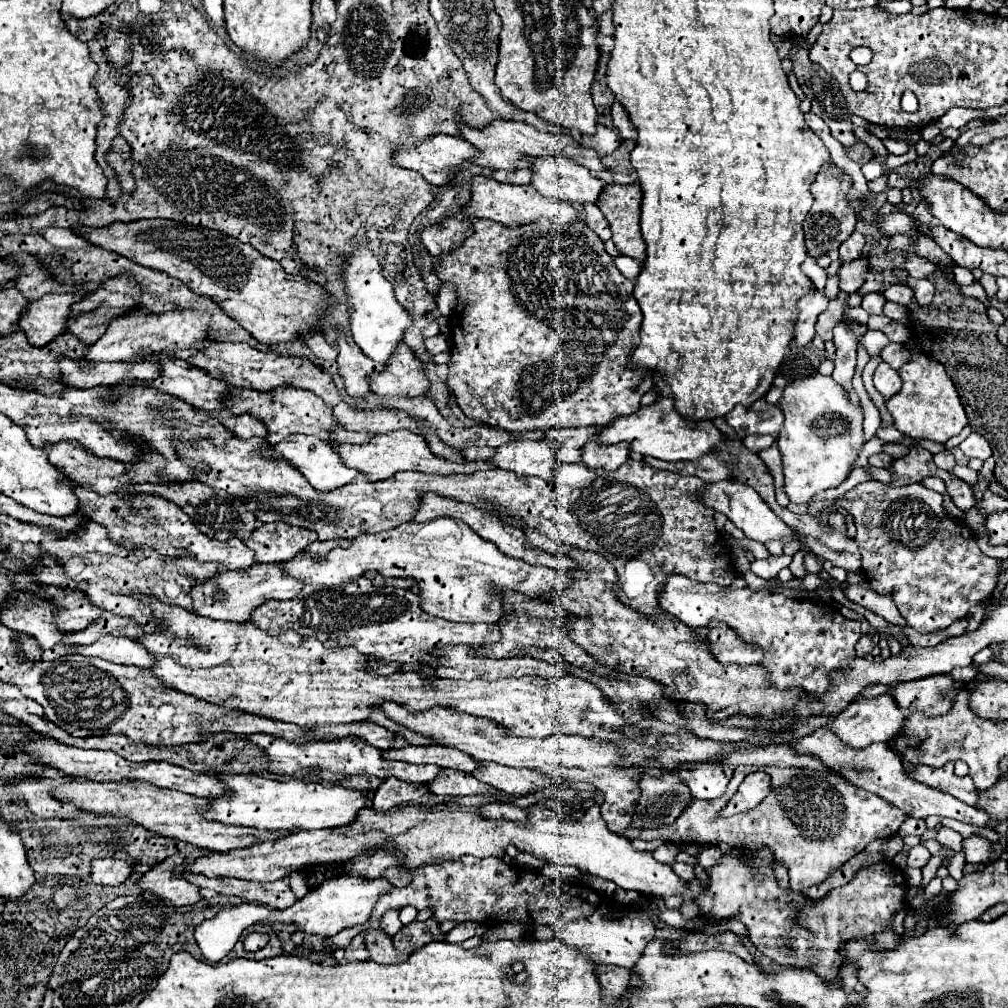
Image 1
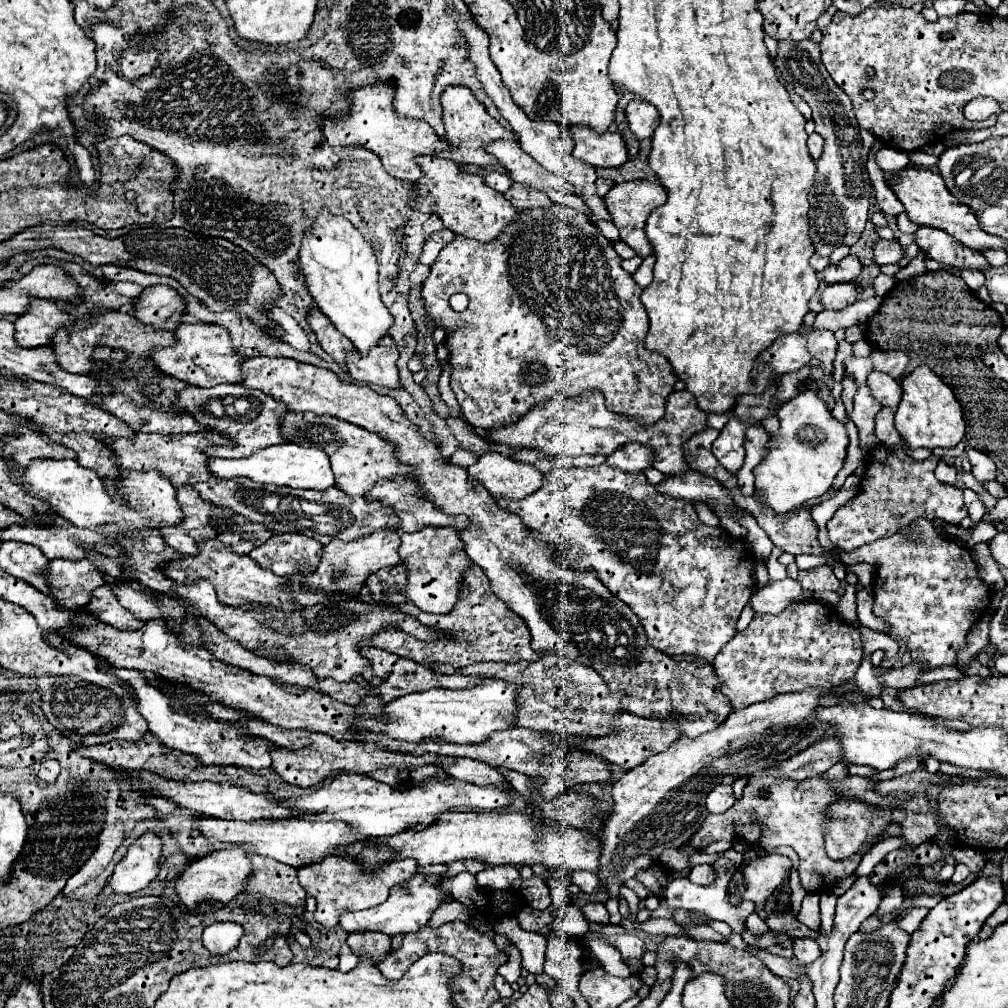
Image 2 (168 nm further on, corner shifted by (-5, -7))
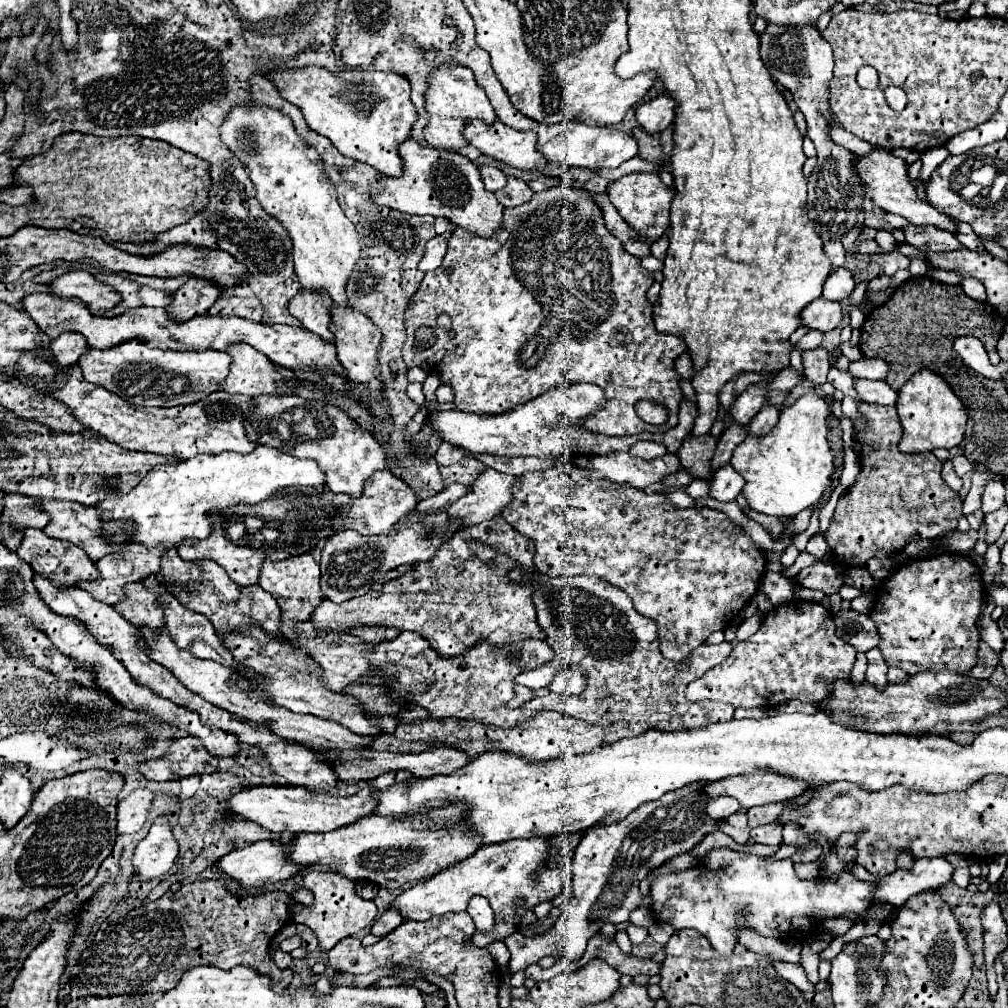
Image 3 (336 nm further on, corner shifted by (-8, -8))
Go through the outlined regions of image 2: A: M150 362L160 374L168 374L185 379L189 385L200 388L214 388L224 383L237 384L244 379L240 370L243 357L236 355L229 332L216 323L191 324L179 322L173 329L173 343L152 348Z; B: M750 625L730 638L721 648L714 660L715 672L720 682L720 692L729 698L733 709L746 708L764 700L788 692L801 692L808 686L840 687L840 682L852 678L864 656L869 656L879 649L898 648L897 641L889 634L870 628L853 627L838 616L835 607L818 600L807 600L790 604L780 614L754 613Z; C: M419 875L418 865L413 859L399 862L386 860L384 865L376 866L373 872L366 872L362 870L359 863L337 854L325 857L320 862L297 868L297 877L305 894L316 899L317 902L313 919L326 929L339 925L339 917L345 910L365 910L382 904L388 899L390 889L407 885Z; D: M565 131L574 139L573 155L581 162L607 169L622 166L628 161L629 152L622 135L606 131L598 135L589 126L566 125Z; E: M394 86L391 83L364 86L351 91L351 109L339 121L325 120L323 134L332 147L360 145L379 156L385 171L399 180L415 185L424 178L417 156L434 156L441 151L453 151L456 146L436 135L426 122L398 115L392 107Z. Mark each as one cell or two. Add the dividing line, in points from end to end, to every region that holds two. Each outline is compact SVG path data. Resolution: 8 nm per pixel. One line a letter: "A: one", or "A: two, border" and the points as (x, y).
A: one
B: two, border (860, 628), (860, 641), (864, 655)
C: one
D: one
E: one

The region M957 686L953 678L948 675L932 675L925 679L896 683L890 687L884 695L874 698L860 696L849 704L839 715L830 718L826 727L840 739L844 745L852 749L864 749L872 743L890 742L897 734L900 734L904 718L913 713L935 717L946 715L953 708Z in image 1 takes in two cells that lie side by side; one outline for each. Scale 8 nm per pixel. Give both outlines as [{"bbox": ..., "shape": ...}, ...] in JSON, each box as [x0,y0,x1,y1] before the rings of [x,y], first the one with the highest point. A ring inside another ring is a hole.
[{"bbox":[890,675,957,718],"shape":[[[932,675],[925,679],[896,683],[890,694],[904,718],[913,713],[935,717],[946,715],[953,708],[957,686],[948,675]]]},{"bbox":[826,690,904,749],"shape":[[[890,690],[884,695],[874,698],[866,698],[860,696],[853,703],[849,704],[839,715],[830,718],[830,722],[826,727],[840,739],[844,745],[848,745],[852,749],[864,749],[872,743],[890,742],[897,734],[900,734],[902,725],[904,724],[904,716],[895,703]]]}]

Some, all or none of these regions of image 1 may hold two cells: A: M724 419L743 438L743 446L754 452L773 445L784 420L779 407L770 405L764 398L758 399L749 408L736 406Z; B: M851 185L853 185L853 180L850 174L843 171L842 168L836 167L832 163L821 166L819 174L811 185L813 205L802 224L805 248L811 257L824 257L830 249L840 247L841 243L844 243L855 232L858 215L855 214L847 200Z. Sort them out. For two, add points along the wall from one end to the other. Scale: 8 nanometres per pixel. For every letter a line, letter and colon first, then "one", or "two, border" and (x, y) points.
A: two, border (743, 438), (755, 433), (768, 433), (774, 438)
B: one

